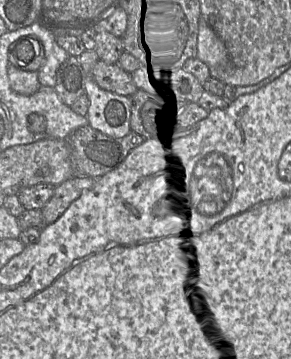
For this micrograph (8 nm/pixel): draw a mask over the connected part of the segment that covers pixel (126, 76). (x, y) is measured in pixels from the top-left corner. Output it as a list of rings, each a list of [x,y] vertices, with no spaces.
[[[98,60],[92,70],[92,76],[99,87],[119,95],[131,97],[139,91],[135,76],[118,64],[107,64]]]

